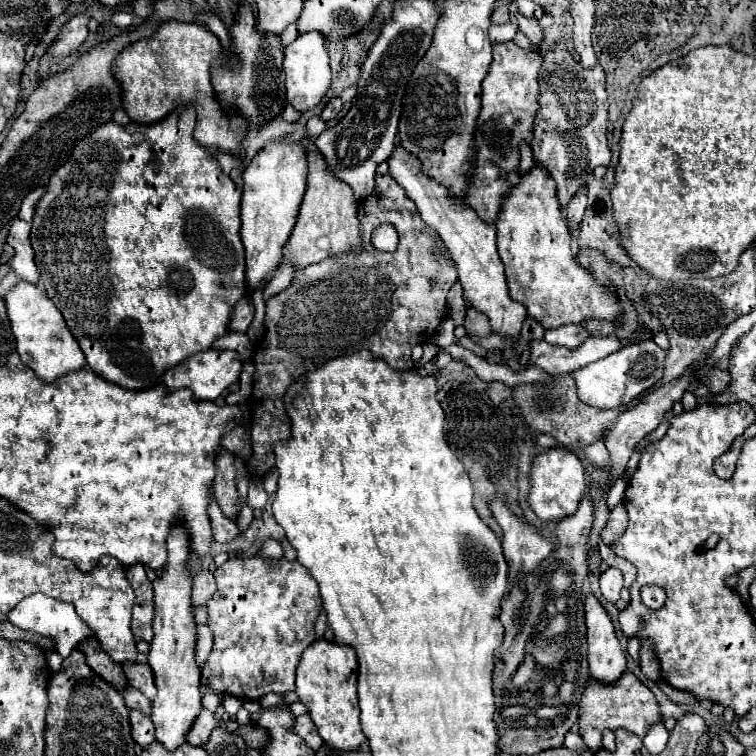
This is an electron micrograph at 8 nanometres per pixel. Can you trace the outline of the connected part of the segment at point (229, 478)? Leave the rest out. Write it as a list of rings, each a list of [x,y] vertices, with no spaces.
[[[219,451],[219,459],[215,459],[215,479],[213,479],[213,493],[215,499],[225,513],[225,517],[237,521],[237,489],[235,489],[235,467],[233,467],[233,453]]]

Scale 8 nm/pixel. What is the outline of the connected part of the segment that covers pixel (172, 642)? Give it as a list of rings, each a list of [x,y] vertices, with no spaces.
[[[171,527],[171,537],[167,537],[169,559],[165,573],[153,581],[153,631],[155,637],[149,643],[149,665],[155,675],[157,695],[153,699],[151,721],[155,725],[155,739],[167,749],[175,749],[185,743],[185,735],[193,725],[193,719],[201,711],[201,669],[195,663],[195,643],[197,643],[197,623],[191,607],[191,573],[187,571],[187,561],[191,557],[189,535],[183,527]]]

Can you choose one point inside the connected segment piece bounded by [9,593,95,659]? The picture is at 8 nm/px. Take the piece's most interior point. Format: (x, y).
(38, 613)

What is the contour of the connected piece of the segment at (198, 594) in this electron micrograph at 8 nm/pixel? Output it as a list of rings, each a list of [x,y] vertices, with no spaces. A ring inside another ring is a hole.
[[[201,571],[193,577],[193,605],[203,605],[215,593],[215,577],[211,571]]]

